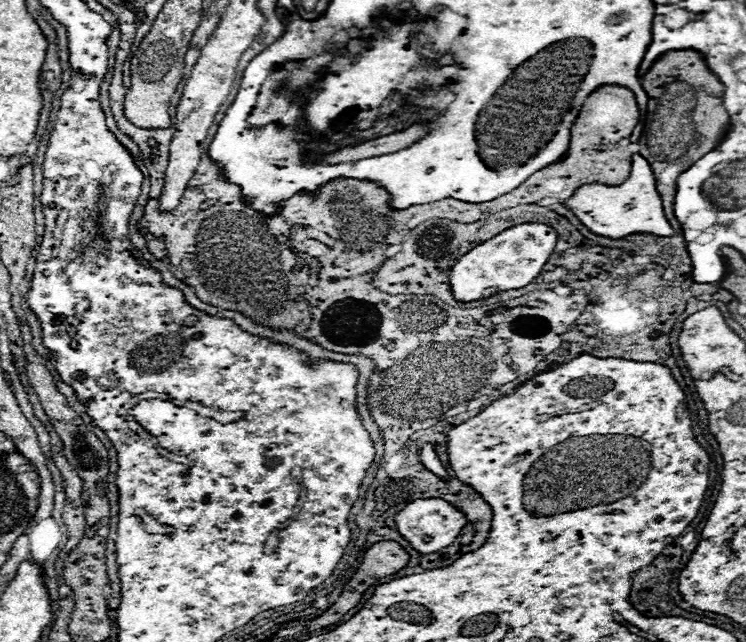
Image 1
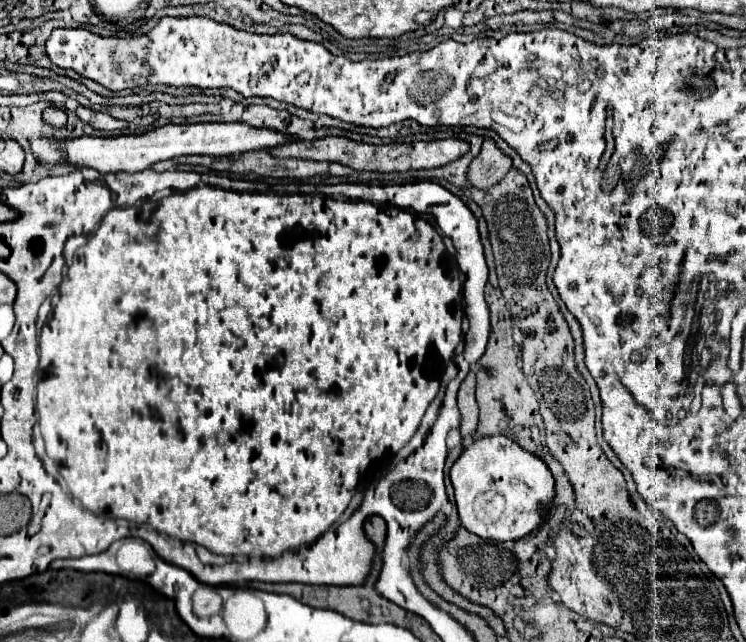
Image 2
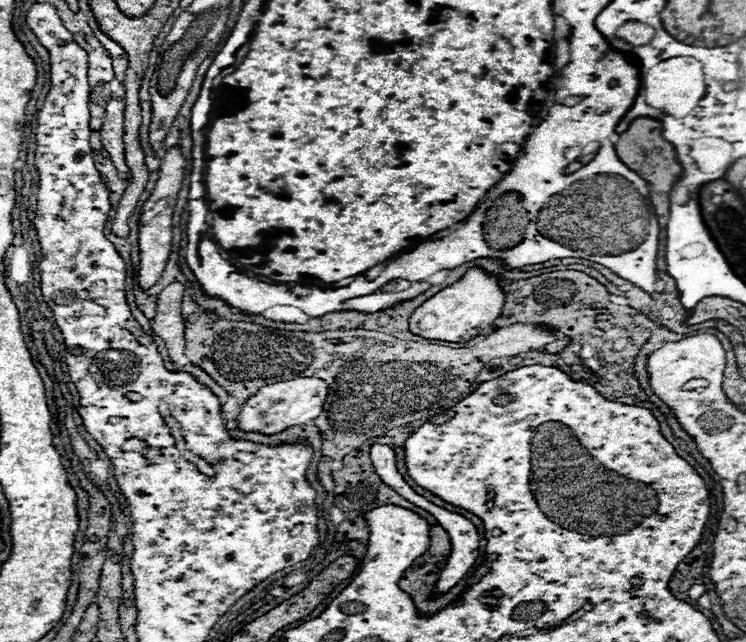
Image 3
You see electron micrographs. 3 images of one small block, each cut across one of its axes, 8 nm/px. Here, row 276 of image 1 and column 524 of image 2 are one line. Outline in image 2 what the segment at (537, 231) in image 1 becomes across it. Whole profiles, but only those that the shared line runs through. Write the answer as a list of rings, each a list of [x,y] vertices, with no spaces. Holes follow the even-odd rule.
[[[484,436],[474,440],[450,468],[460,522],[484,540],[518,540],[536,530],[544,520],[544,508],[554,498],[554,476],[534,454],[520,448],[508,436]]]

